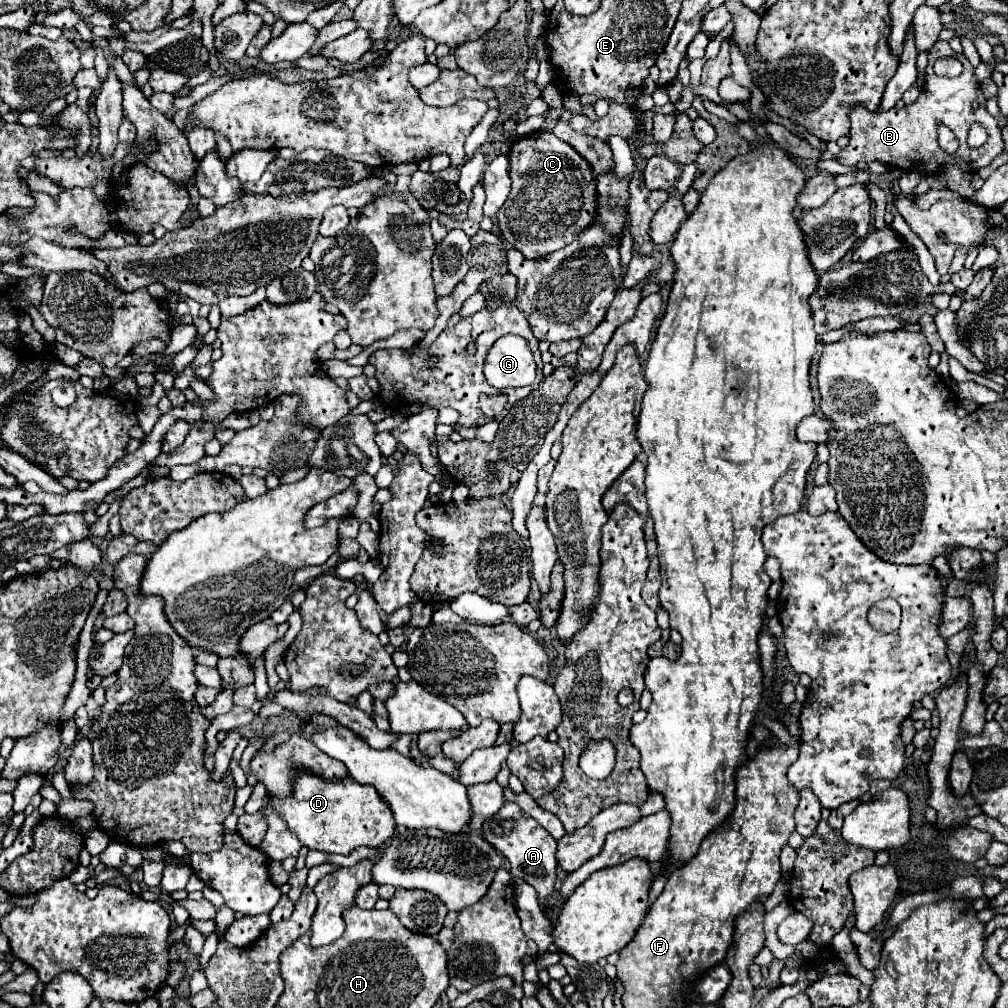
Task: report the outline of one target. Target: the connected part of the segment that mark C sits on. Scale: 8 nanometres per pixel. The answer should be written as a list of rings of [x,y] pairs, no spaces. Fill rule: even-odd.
[[[540,129],[520,137],[508,153],[512,191],[498,213],[498,227],[526,259],[538,259],[578,237],[598,211],[596,177],[590,163],[554,133]]]

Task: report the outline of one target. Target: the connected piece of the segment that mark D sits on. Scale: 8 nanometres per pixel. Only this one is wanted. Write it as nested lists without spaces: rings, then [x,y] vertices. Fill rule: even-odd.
[[[298,773],[298,781],[294,781],[294,797],[290,797],[290,801],[274,801],[274,807],[278,809],[278,813],[282,813],[282,819],[288,823],[288,827],[296,831],[302,845],[324,853],[350,855],[360,845],[380,847],[386,839],[394,835],[394,815],[388,803],[374,787],[358,785],[354,779],[330,783],[320,781],[320,777],[310,777],[310,773]]]

